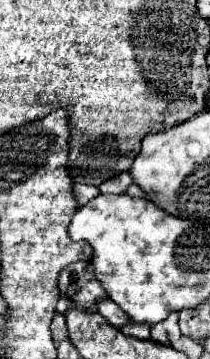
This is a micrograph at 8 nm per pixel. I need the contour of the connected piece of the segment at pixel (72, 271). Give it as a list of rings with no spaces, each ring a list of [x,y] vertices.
[[[76,261],[74,265],[68,265],[58,277],[58,287],[86,311],[94,309],[98,301],[106,299],[104,287],[96,279],[92,261]]]

